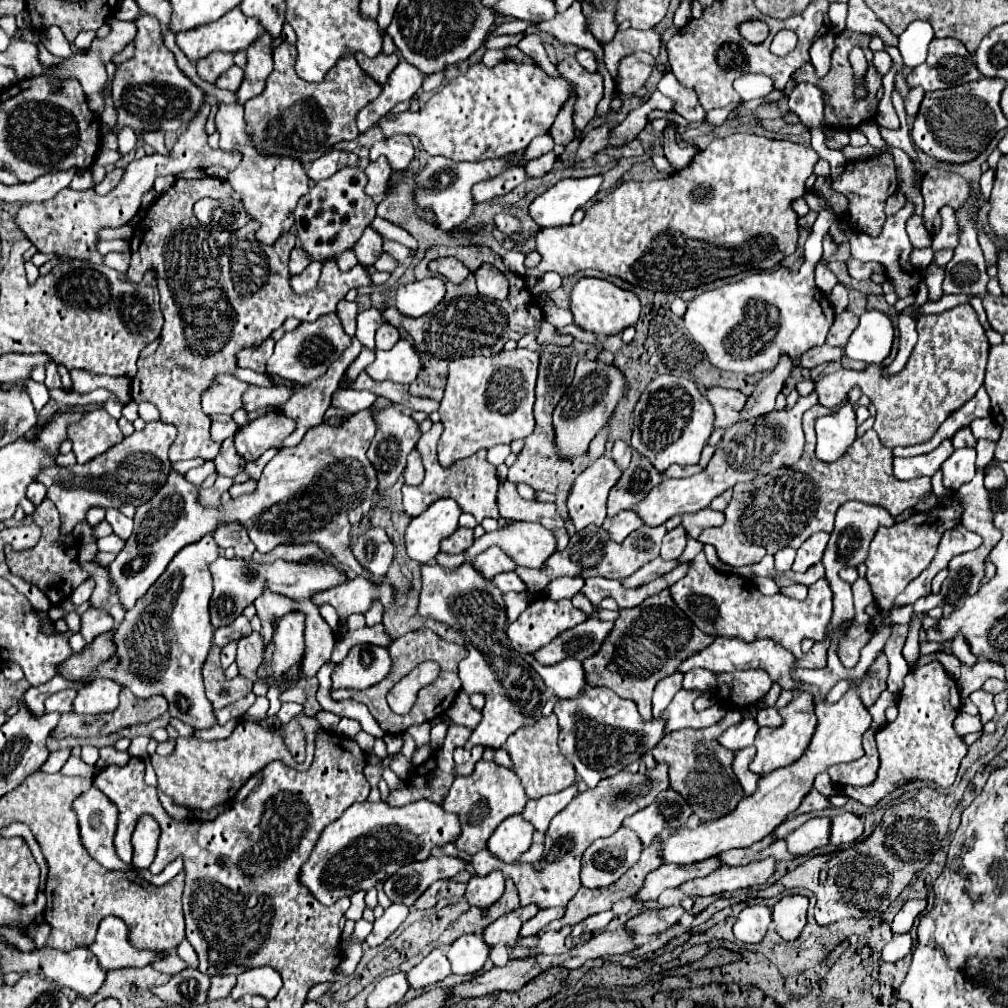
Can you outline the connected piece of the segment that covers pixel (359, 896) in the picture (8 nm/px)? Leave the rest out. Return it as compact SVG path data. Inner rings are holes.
M356 892L350 896L350 907L346 912L346 918L348 920L360 920L362 918L362 912L364 912L364 892Z

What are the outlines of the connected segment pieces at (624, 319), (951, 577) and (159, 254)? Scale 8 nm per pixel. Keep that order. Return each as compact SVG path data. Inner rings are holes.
M580 278L570 294L570 310L574 314L574 324L582 330L594 332L594 334L618 334L628 326L634 326L640 318L640 300L618 286L614 286L608 280L600 278Z
M990 524L986 530L982 530L982 536L984 536L984 542L982 542L982 546L980 546L978 550L972 550L972 552L966 552L966 554L960 554L960 556L956 556L956 558L950 560L950 564L948 564L948 572L950 572L950 574L948 574L948 578L944 580L942 590L936 595L929 594L928 596L918 599L913 604L913 611L915 614L927 613L935 607L941 607L944 608L944 616L948 616L948 614L950 614L952 610L956 610L956 608L958 608L968 596L976 594L976 590L978 590L978 586L980 586L980 580L984 578L986 558L988 558L990 550L994 548L994 544L1000 540L1000 530L994 528L994 526Z
M218 178L176 180L170 190L160 194L154 206L148 208L130 240L132 260L128 280L140 282L148 270L156 272L160 308L166 320L158 350L152 356L138 358L138 374L132 380L132 400L154 404L160 412L160 420L178 428L176 442L172 442L168 452L170 462L216 458L220 444L210 438L212 420L202 412L200 394L210 386L216 374L236 370L238 350L258 346L290 316L302 322L314 322L334 312L350 288L370 284L360 264L342 272L336 262L330 260L328 266L322 266L318 286L306 294L296 294L290 286L292 274L288 272L296 236L288 232L272 246L264 246L254 236L254 220L234 232L200 226L192 206L200 198L210 196L210 184L228 182Z

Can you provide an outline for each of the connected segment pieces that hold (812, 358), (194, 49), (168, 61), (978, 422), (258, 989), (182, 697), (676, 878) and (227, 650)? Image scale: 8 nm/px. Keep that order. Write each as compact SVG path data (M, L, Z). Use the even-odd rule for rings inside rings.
M824 344L824 346L816 346L816 348L808 350L806 354L802 354L800 366L816 368L816 366L832 362L832 360L840 360L840 348L832 348L828 344Z
M234 8L212 24L176 34L176 44L190 62L196 62L212 52L236 54L246 50L260 32L262 28L256 18L248 18L240 8Z
M140 14L134 20L138 34L134 38L134 58L116 66L114 78L112 78L112 98L116 104L116 112L118 112L118 126L114 128L114 132L118 132L122 126L130 126L136 134L140 134L142 130L162 130L162 132L174 132L184 124L188 124L198 108L204 102L204 94L178 70L174 54L164 46L162 38L160 38L160 26L158 26L158 18L150 16L150 14Z
M992 417L977 418L970 424L976 440L988 439L998 441L1001 435L1001 427L992 420Z
M252 968L252 970L246 970L244 974L238 976L238 982L232 990L232 998L242 998L242 996L264 996L266 1000L272 1000L278 990L282 986L282 980L280 980L280 974L272 968Z
M208 534L200 542L182 548L166 572L150 586L148 594L136 602L132 610L126 610L124 620L116 626L116 654L110 662L104 662L92 678L82 682L72 682L64 676L54 676L42 686L28 688L24 702L34 714L44 714L46 696L60 690L82 690L96 678L108 678L126 686L138 698L164 696L168 700L168 712L184 724L196 730L212 728L216 724L214 708L204 694L202 684L202 664L210 652L214 628L208 616L208 602L212 596L212 576L208 564L218 558L218 546ZM184 584L184 586L182 586Z
M708 858L708 860L686 864L686 866L662 864L656 870L652 870L648 878L644 878L644 886L640 888L640 894L636 894L636 902L656 900L666 888L676 888L688 880L708 876L716 868L720 868L718 858Z
M230 642L228 646L222 648L222 658L220 658L222 668L228 668L234 662L234 658L236 658L236 646L238 646L236 642Z

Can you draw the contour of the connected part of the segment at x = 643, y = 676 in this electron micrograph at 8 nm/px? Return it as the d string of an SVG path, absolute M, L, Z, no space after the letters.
M664 590L654 598L644 600L640 606L630 610L620 610L620 618L616 620L610 636L604 640L598 654L586 658L582 662L586 684L588 686L606 686L614 690L620 698L628 698L636 702L640 716L646 720L652 718L652 690L654 686L676 672L676 666L682 658L696 654L714 642L714 636L704 634L694 626L694 622L678 610L670 592Z

